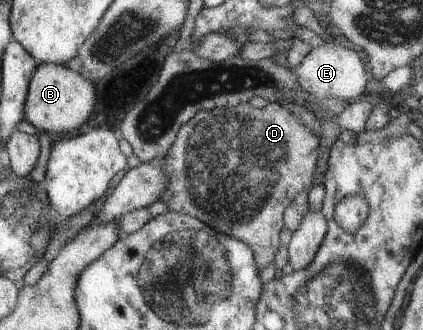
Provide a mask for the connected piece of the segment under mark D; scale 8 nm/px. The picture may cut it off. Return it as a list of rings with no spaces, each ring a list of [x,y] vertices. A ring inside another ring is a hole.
[[[244,102],[231,109],[202,110],[179,129],[166,154],[163,169],[169,175],[169,185],[161,200],[167,203],[169,211],[185,213],[220,233],[245,241],[253,249],[257,267],[262,270],[274,261],[281,245],[285,209],[299,191],[313,187],[321,150],[318,136],[311,133],[301,117],[287,111],[279,103],[269,102],[263,109]]]

